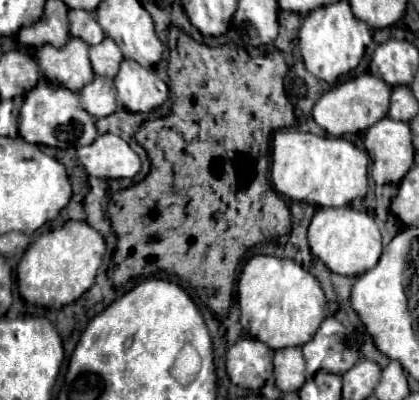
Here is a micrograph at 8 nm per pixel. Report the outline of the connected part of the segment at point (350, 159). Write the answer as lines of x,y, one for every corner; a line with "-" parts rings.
281,130
273,138
273,186
279,194
285,194
297,202
331,208
347,206
355,198
363,198
367,194
367,168
367,152
345,138
315,136
299,130

